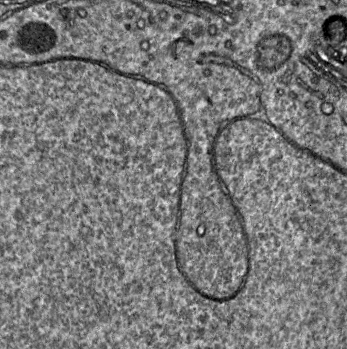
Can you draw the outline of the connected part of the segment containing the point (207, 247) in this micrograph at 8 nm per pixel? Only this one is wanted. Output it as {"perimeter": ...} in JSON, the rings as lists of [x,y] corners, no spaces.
{"perimeter":[[[186,133],[174,224],[175,258],[182,276],[198,294],[211,299],[230,298],[238,292],[248,271],[248,240],[237,208],[213,165],[213,150],[209,157],[199,157],[200,161],[212,161],[207,162],[211,181],[197,180],[196,154],[196,134]]]}

